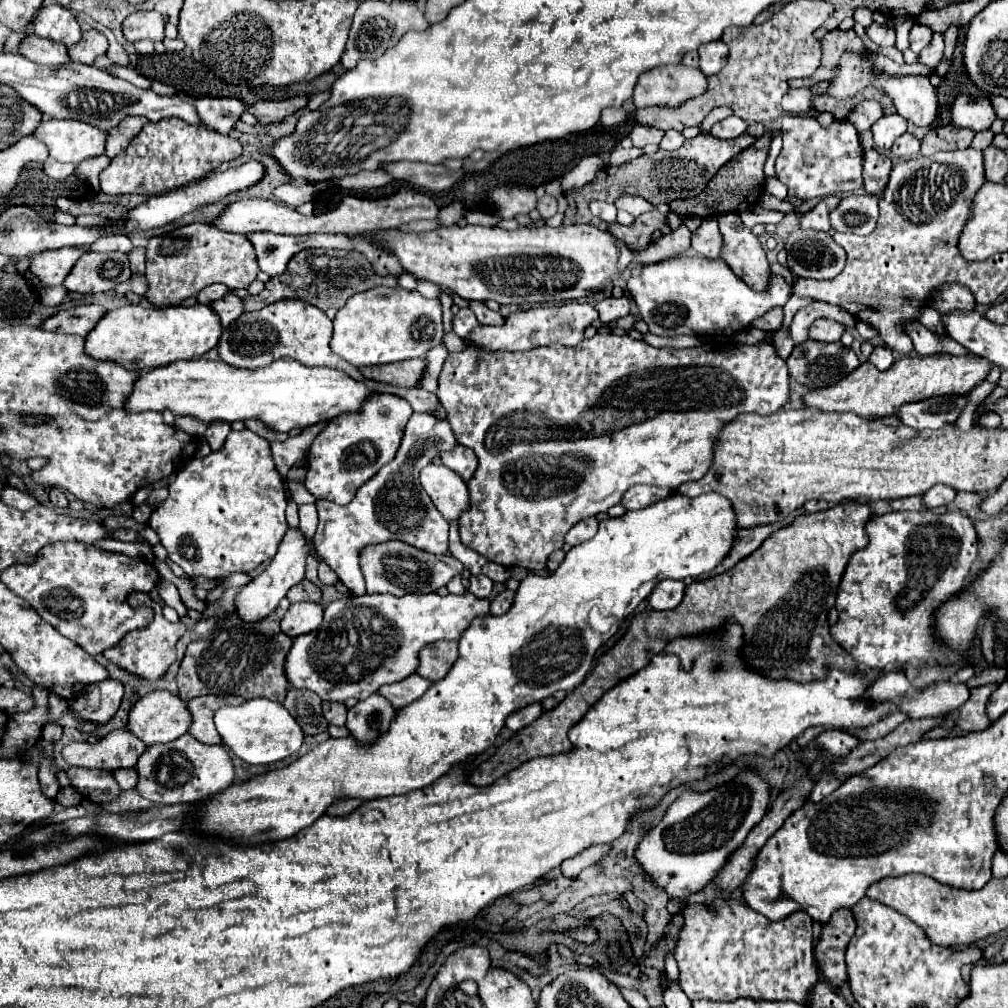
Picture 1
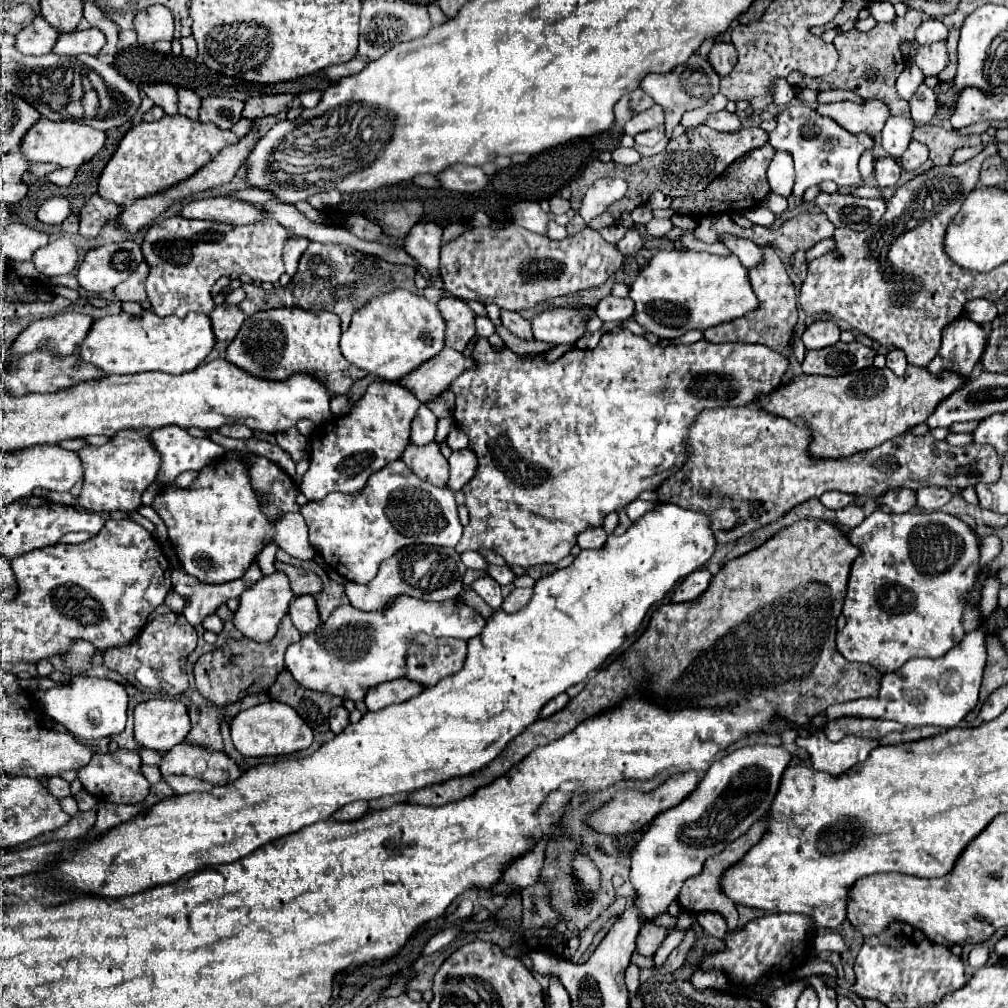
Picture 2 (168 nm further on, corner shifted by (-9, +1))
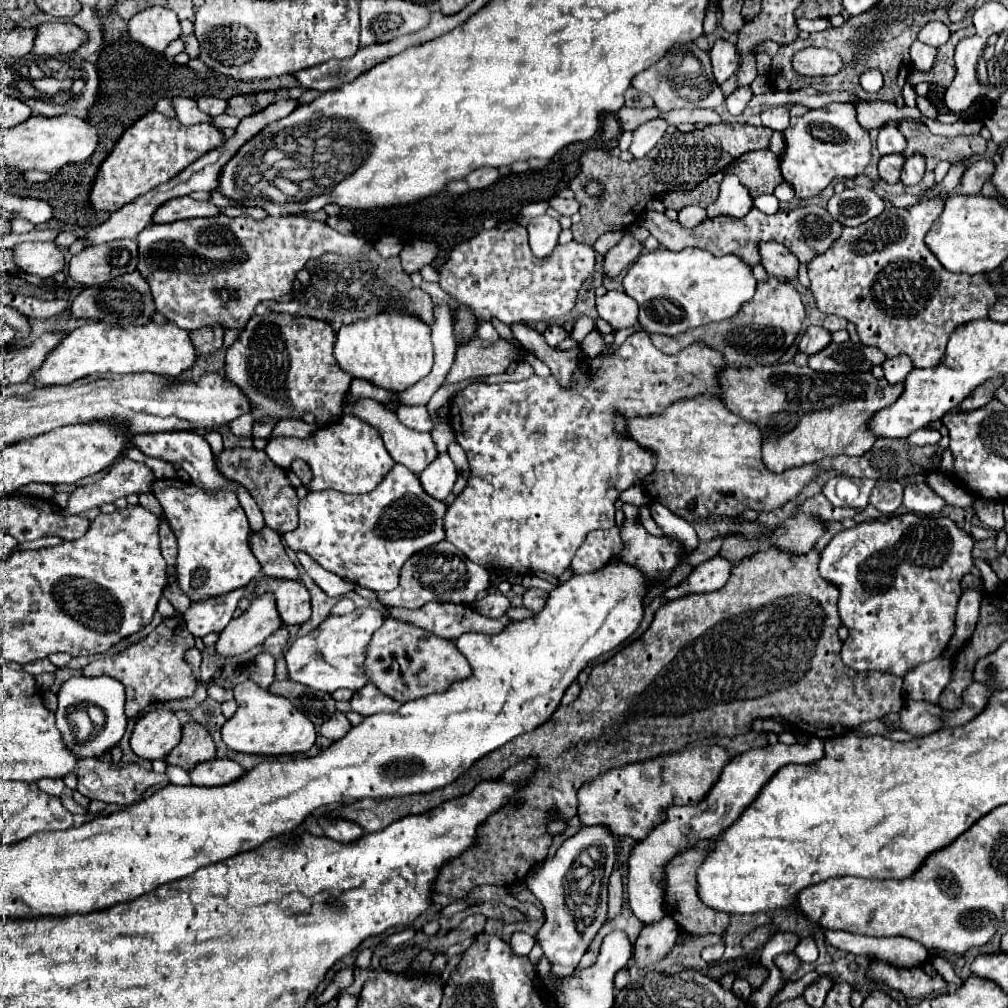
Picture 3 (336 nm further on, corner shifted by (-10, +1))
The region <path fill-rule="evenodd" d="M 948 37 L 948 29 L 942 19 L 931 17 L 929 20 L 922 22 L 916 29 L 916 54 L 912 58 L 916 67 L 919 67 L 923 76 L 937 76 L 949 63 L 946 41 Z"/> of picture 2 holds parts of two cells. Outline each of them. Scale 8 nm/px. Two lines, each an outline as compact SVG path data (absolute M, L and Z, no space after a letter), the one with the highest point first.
M931 17L916 29L916 45L929 45L934 42L947 41L948 29L942 19Z
M946 41L918 45L912 61L919 67L924 77L939 75L949 63Z

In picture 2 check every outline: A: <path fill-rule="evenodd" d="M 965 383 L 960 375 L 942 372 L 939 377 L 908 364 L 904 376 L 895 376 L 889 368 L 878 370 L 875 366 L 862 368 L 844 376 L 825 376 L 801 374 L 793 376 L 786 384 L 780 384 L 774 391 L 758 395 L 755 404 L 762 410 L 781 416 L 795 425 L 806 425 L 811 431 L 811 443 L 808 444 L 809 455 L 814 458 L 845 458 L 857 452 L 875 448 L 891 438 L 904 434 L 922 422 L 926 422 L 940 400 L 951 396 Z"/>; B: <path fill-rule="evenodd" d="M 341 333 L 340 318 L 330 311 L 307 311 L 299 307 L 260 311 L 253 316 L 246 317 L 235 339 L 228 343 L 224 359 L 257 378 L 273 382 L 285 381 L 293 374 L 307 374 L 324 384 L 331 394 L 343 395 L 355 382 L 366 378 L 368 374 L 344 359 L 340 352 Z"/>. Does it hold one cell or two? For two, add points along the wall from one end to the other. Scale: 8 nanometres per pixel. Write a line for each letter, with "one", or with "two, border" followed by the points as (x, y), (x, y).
A: one
B: one

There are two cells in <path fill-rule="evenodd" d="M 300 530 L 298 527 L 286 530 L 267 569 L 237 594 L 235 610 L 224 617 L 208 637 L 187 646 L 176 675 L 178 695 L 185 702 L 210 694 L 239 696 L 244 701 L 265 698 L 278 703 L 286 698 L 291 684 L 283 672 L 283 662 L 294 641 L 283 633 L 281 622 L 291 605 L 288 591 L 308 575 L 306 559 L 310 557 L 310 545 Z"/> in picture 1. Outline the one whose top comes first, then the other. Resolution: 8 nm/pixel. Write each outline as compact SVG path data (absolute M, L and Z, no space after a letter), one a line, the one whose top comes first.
M289 527L285 537L279 543L276 555L271 559L267 569L264 569L254 580L250 580L237 594L234 605L238 616L251 623L261 621L276 610L280 600L287 598L288 591L307 576L306 559L310 557L310 545L298 527Z
M284 598L270 615L251 623L242 620L233 610L208 637L192 641L185 650L176 675L180 698L187 702L211 694L219 697L239 696L244 701L265 698L283 702L287 689L291 687L286 672L283 672L283 662L294 643L281 629L282 618L289 605L288 598Z

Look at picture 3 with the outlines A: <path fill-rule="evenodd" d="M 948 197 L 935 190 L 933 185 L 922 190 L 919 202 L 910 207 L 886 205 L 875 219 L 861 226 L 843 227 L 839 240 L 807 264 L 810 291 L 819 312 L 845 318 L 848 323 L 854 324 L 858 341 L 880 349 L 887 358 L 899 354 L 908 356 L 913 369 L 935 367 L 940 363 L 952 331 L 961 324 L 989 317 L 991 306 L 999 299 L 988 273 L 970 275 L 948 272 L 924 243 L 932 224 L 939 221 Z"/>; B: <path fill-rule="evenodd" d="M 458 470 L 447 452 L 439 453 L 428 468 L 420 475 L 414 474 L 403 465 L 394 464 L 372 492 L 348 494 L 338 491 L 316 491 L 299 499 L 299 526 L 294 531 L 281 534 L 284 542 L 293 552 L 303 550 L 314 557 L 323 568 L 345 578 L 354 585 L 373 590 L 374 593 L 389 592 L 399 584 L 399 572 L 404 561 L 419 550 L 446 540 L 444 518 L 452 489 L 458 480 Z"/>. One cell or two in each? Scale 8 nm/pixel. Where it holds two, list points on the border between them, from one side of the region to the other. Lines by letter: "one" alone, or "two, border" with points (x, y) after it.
A: one
B: two, border (419, 475), (418, 478), (421, 486), (426, 492), (435, 498), (447, 501)

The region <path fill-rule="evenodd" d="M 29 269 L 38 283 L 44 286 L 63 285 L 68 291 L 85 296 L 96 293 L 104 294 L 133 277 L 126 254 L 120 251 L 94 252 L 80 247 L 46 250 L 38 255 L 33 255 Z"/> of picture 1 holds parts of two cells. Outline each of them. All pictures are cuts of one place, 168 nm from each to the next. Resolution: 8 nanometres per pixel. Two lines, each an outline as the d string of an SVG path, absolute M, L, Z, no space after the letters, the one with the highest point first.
M66 247L46 250L31 256L30 271L38 283L44 286L63 285L78 259L87 253L87 248Z
M87 250L70 270L63 287L85 296L104 294L133 277L128 256L120 251Z

